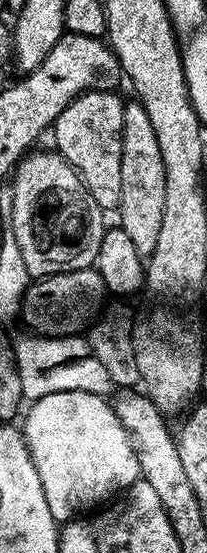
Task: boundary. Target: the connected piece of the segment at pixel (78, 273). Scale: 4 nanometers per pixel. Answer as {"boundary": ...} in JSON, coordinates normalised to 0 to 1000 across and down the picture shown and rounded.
{"boundary":[[[469,485],[309,490],[130,514],[126,530],[106,535],[97,580],[145,593],[130,597],[184,606],[246,609],[377,606],[478,571],[473,557],[488,555],[507,537],[522,537],[522,524]]]}

